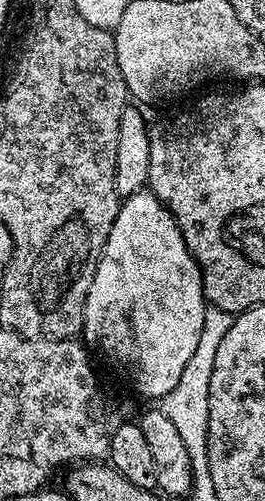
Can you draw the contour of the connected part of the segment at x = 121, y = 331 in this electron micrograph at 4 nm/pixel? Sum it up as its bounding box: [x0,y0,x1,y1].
[84,190,208,402]

